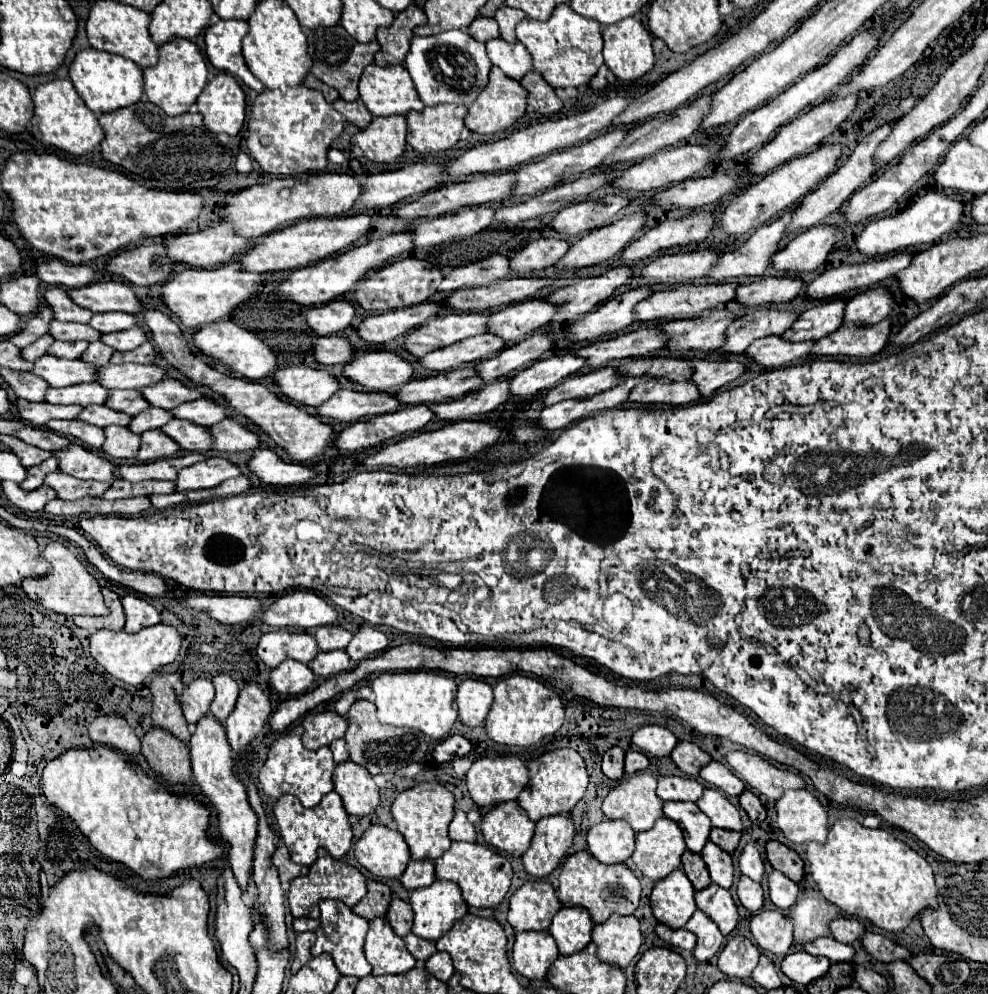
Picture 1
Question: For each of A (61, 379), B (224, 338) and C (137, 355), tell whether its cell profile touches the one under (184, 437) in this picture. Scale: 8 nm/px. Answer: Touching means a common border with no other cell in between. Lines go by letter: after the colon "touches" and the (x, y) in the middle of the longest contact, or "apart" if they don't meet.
A: apart
B: apart
C: apart

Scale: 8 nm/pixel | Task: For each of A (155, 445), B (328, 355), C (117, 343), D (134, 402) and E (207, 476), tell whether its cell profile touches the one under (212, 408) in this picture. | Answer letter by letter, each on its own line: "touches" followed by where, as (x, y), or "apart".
A: apart
B: apart
C: apart
D: apart
E: apart

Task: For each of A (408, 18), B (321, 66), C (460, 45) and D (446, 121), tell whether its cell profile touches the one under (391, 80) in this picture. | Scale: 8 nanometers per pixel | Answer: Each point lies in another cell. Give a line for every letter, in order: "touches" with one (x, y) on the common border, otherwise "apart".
A: touches (387, 66)
B: touches (360, 76)
C: touches (414, 85)
D: touches (415, 111)

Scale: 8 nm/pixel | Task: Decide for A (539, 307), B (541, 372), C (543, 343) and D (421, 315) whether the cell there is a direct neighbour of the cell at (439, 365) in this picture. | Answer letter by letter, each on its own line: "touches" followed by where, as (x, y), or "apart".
A: touches (497, 336)
B: apart
C: touches (489, 356)
D: apart

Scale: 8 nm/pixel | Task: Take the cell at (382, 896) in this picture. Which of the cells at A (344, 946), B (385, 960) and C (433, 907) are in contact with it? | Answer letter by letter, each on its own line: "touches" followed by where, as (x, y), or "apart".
A: touches (359, 915)
B: touches (377, 917)
C: apart

